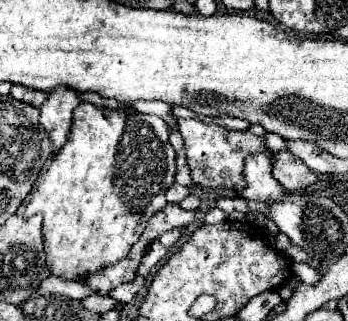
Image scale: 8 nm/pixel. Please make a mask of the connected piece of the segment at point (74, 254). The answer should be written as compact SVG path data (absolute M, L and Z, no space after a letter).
M79 103L79 107L73 111L73 127L71 127L71 137L69 141L61 147L61 151L53 157L53 161L49 163L49 169L45 171L45 175L39 179L39 185L35 185L35 189L29 195L29 201L25 205L25 217L31 217L35 213L43 213L43 235L45 235L45 253L47 253L47 263L53 267L53 275L63 275L67 279L75 279L81 273L91 273L97 271L109 263L115 263L119 259L123 259L131 245L137 243L139 235L145 229L145 223L149 221L149 217L153 213L157 213L159 209L165 207L165 193L169 187L109 187L109 185L173 185L175 183L175 175L177 175L177 165L175 165L175 149L169 143L169 129L167 123L155 115L147 115L147 113L139 113L135 107L119 107L119 109L101 109L93 103Z

